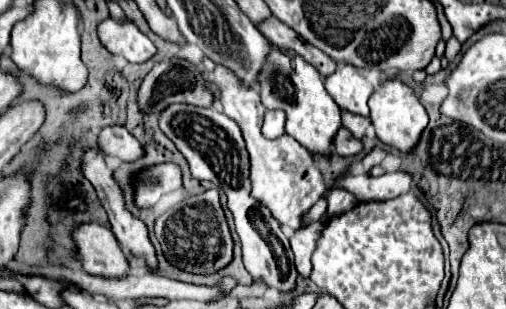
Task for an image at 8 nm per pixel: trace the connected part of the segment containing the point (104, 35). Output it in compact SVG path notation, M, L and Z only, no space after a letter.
M109 16L97 26L97 36L111 54L119 54L133 64L147 62L157 54L153 42L131 20L115 20Z

